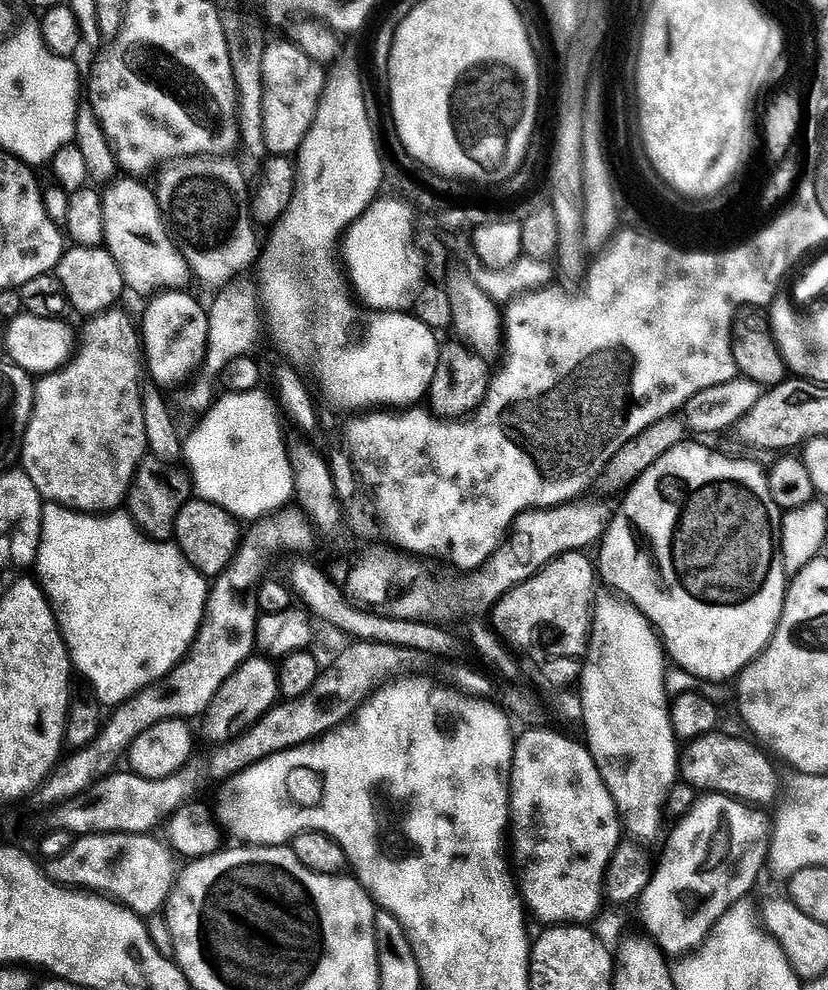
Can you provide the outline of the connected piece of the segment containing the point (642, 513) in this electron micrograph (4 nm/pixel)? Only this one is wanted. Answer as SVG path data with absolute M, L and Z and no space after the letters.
M683 442L674 446L660 458L631 487L623 493L620 508L613 511L608 521L608 531L604 533L599 545L598 576L609 584L613 593L619 594L642 613L656 629L666 653L667 659L675 667L685 668L697 681L728 680L739 677L740 673L768 647L784 609L784 599L788 593L789 575L785 572L784 559L780 549L780 529L782 509L774 502L768 485L768 473L759 468L752 460L735 460L732 456L723 456L704 444Z

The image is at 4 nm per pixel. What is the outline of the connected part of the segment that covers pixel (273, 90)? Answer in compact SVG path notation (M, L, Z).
M293 42L269 43L261 62L264 83L261 121L264 124L265 145L271 155L291 157L299 153L310 126L314 126L314 118L324 93L326 72L318 61L308 57Z

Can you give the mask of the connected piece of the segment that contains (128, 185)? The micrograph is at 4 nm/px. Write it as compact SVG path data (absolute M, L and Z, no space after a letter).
M120 178L103 189L106 210L104 244L114 262L118 262L118 270L122 270L127 291L151 298L169 290L187 289L190 267L160 210L155 191L144 184L147 183L136 178Z

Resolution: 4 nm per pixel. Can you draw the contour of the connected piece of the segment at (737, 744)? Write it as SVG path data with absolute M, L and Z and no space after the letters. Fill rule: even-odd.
M717 730L708 736L689 740L683 745L679 779L683 783L685 780L690 787L697 788L697 793L700 794L735 796L745 804L768 806L764 804L777 799L776 787L779 784L781 787L782 784L782 780L776 777L775 766L768 761L769 753L763 747L755 748L751 739L739 740L736 736L723 736L722 733L723 731Z

